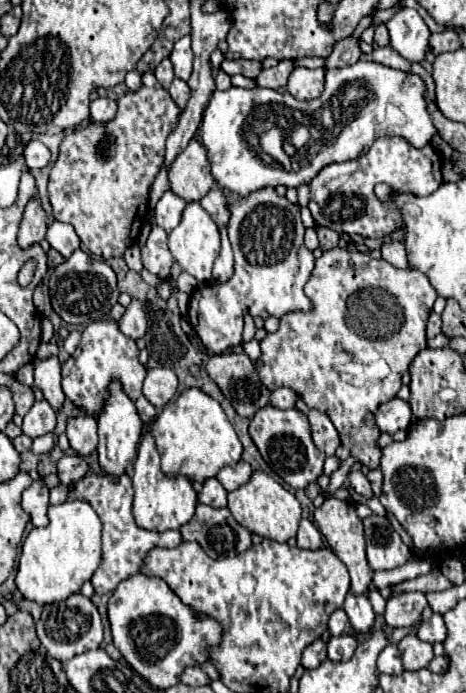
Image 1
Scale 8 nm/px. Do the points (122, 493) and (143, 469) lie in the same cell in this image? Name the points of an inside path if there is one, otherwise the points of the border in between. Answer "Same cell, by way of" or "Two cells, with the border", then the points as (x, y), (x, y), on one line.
Two cells, with the border (130, 473), (134, 488), (132, 513), (134, 514), (136, 525), (153, 532), (180, 530)

